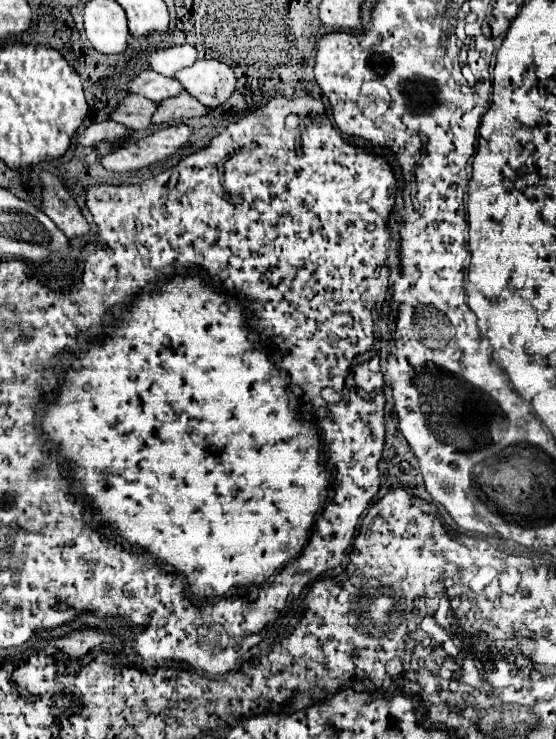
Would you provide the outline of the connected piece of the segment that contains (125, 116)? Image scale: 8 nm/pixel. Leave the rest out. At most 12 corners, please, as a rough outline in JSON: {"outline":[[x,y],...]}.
{"outline":[[128,94],[110,118],[130,130],[152,126],[156,102]]}

